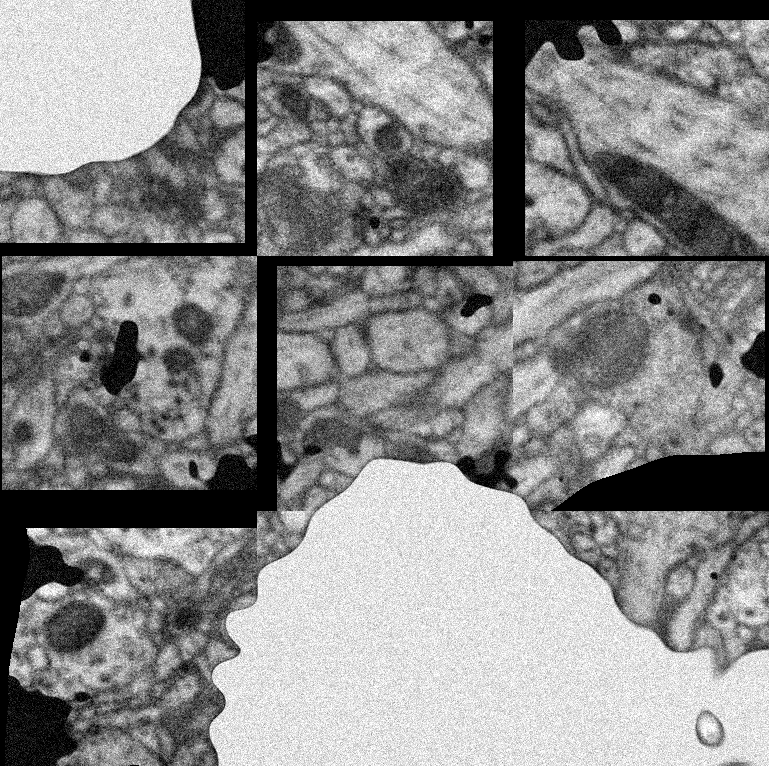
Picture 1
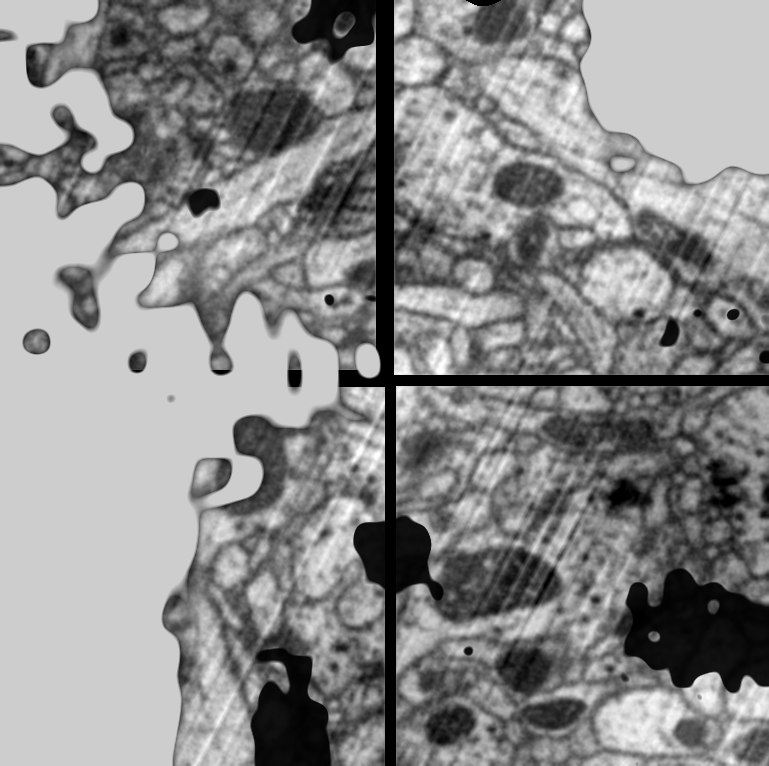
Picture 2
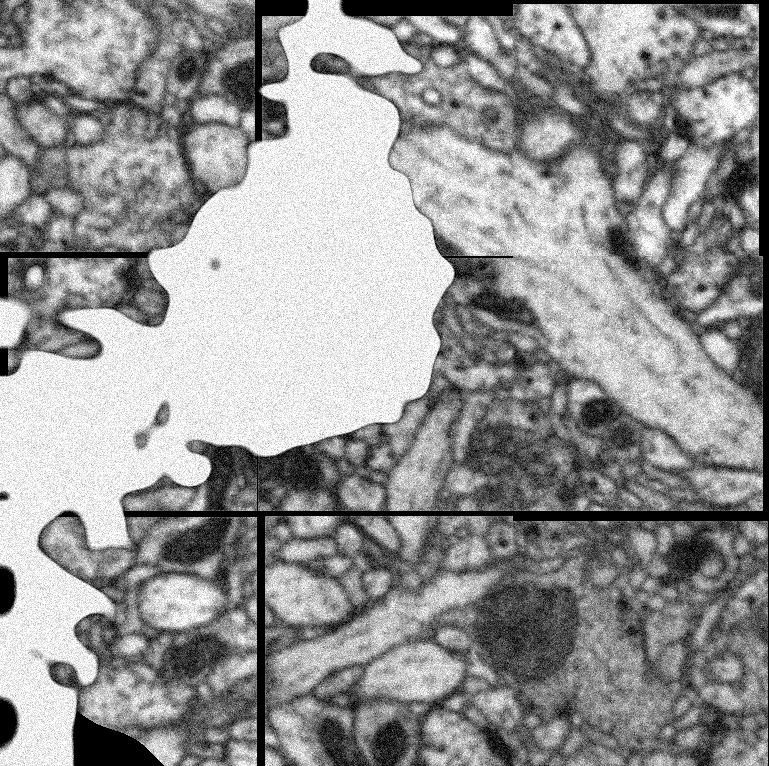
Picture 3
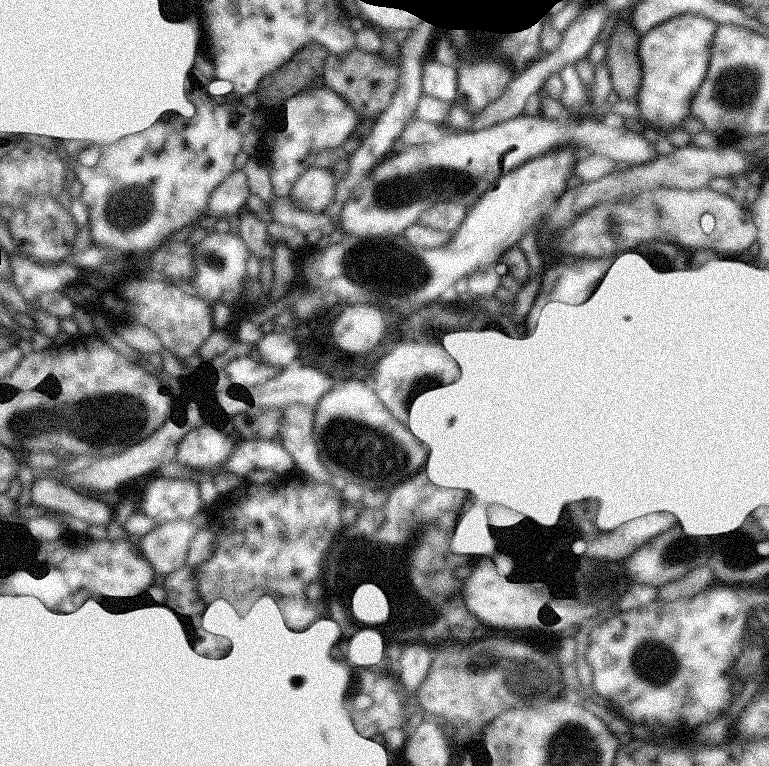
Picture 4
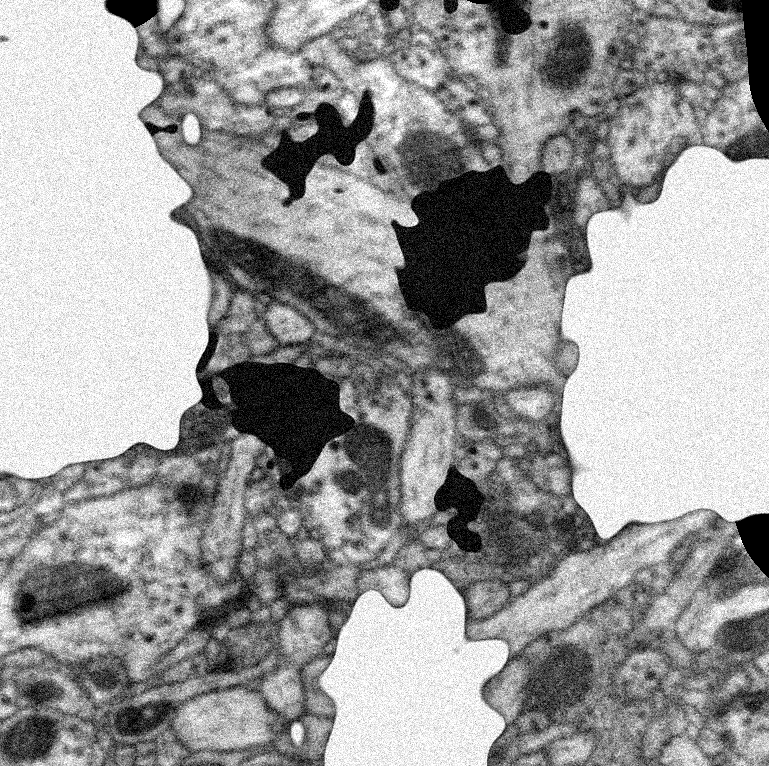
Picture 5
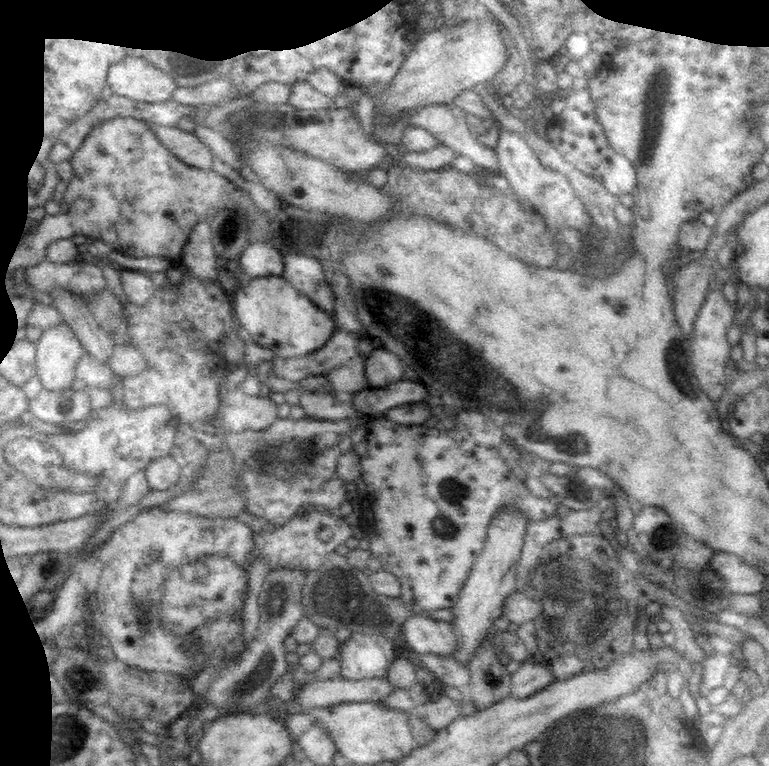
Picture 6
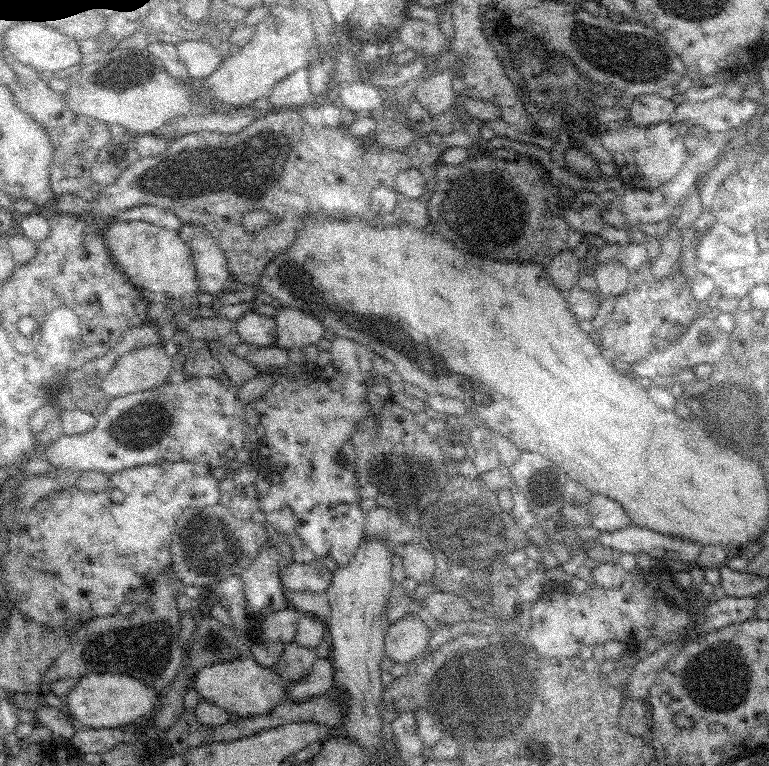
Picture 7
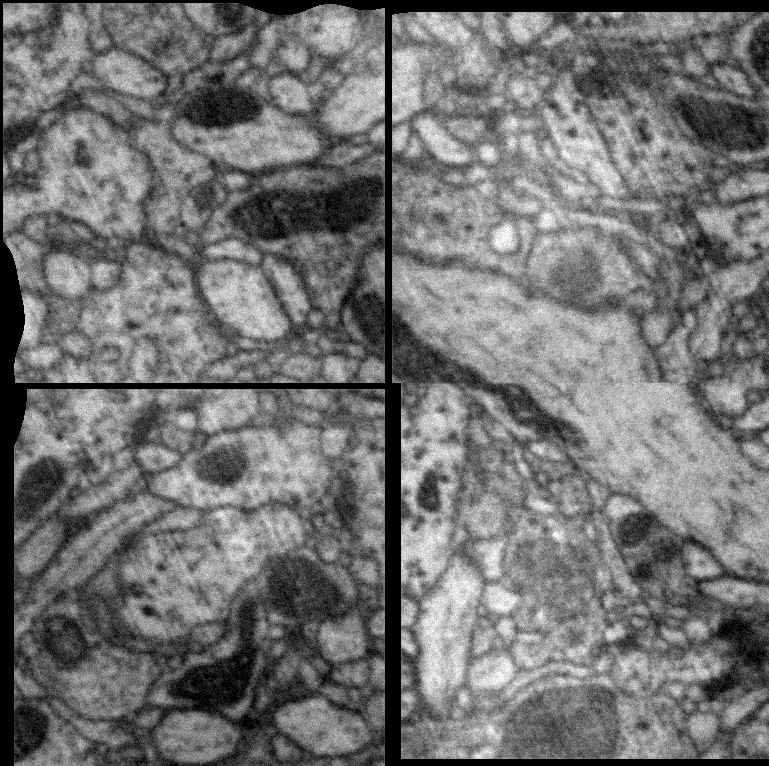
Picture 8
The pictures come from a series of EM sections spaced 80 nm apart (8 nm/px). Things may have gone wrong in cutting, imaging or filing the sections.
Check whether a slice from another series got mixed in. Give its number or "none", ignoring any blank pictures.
4

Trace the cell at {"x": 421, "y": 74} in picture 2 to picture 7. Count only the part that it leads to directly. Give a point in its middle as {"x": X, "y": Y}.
{"x": 41, "y": 47}

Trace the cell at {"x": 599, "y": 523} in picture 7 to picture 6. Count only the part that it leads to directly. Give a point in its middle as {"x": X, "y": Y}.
{"x": 742, "y": 578}

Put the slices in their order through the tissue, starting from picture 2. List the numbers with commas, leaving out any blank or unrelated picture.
2, 5, 1, 6, 3, 8, 7

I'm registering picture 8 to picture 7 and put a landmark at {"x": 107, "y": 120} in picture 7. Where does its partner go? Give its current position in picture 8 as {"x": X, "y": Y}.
{"x": 198, "y": 154}

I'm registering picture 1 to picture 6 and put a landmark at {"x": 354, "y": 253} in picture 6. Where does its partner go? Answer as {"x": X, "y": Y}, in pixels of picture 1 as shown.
{"x": 602, "y": 130}

